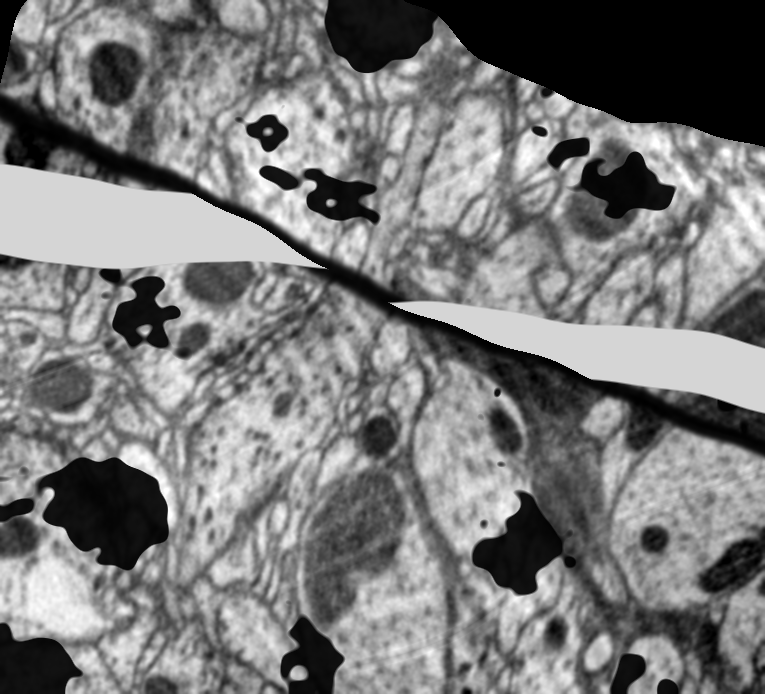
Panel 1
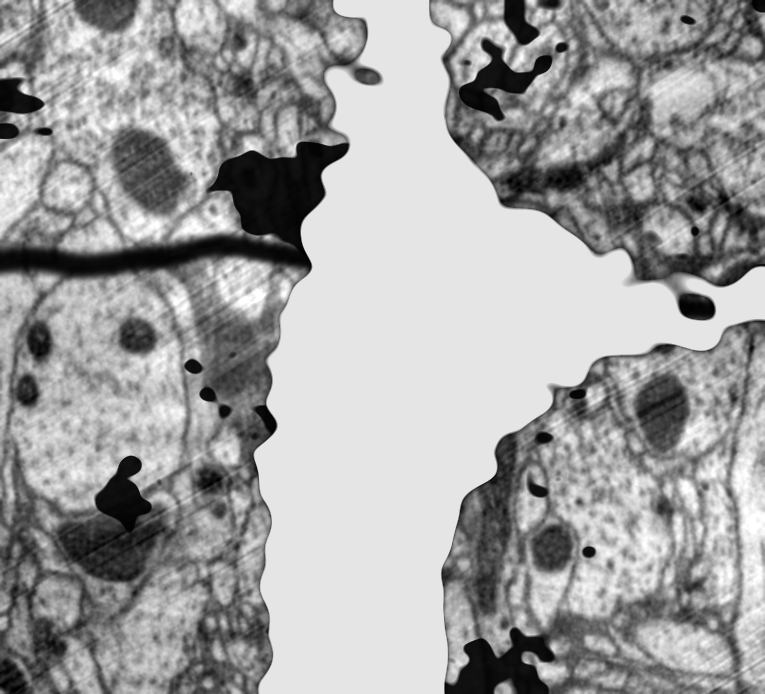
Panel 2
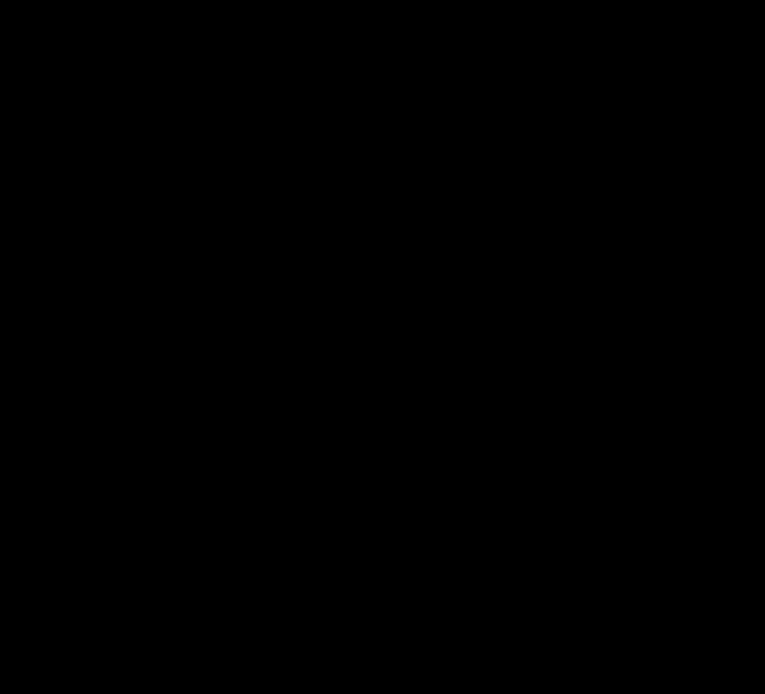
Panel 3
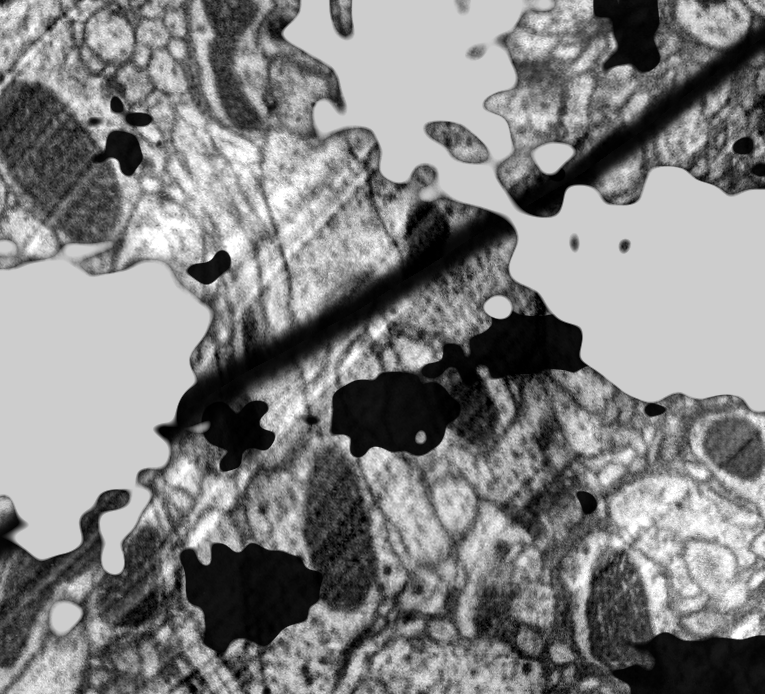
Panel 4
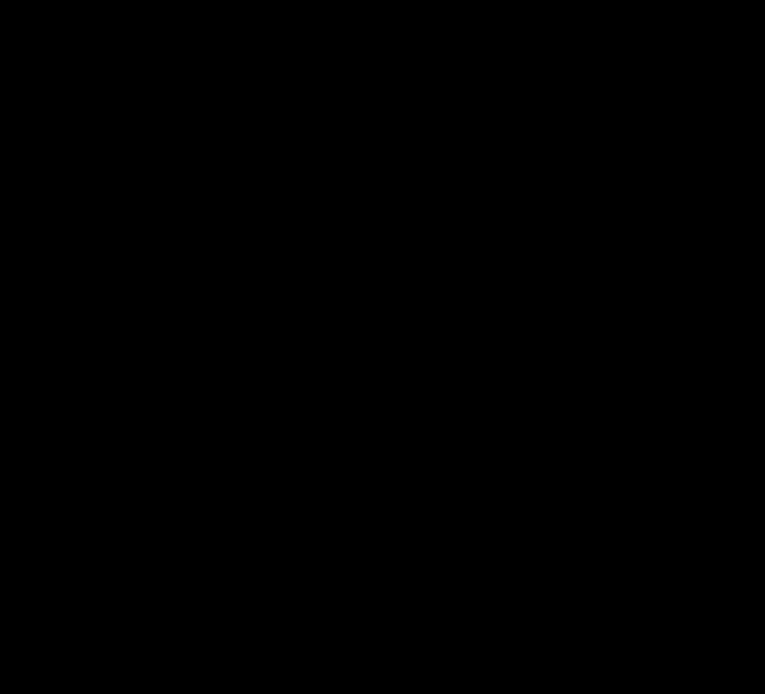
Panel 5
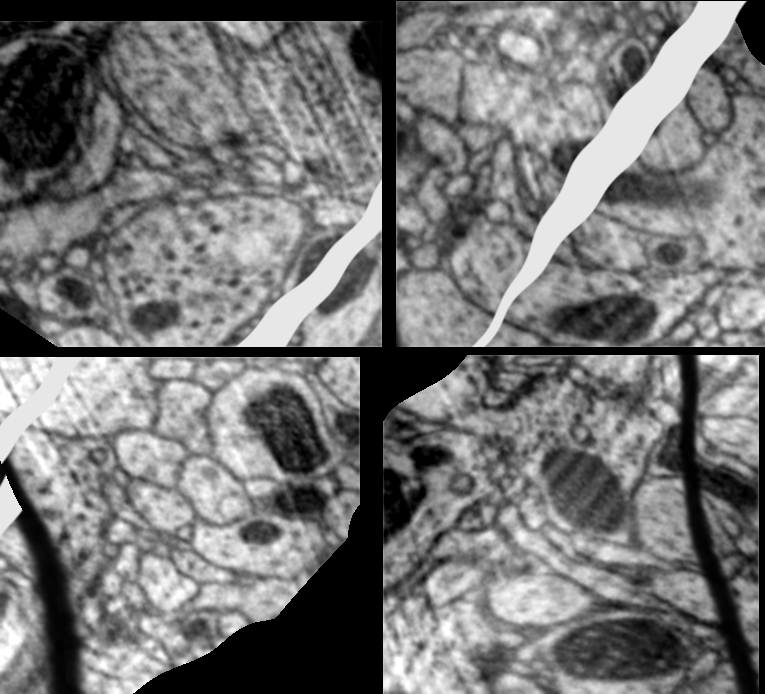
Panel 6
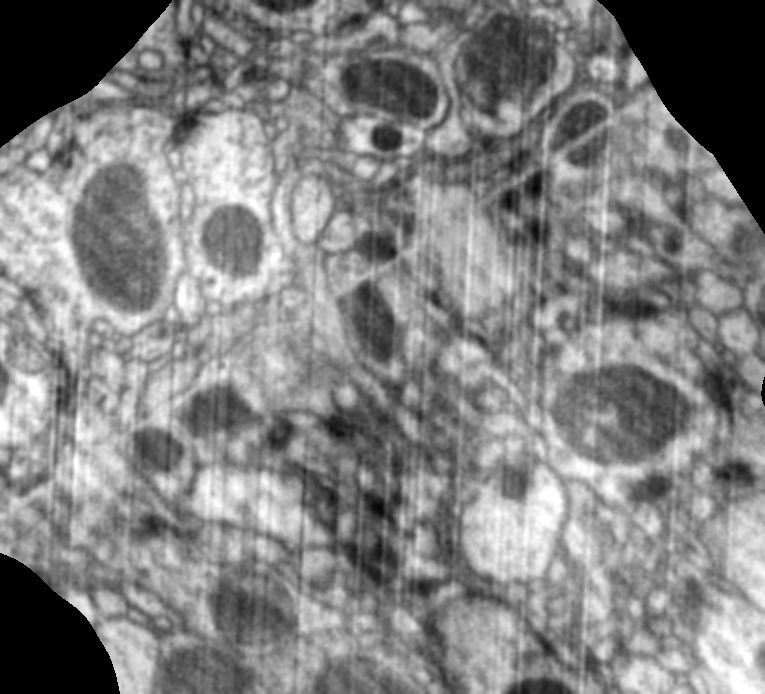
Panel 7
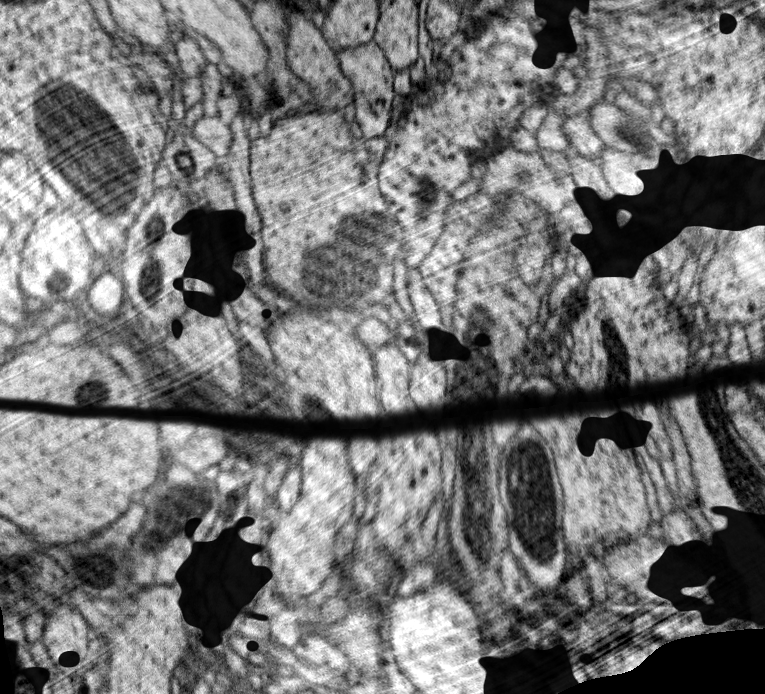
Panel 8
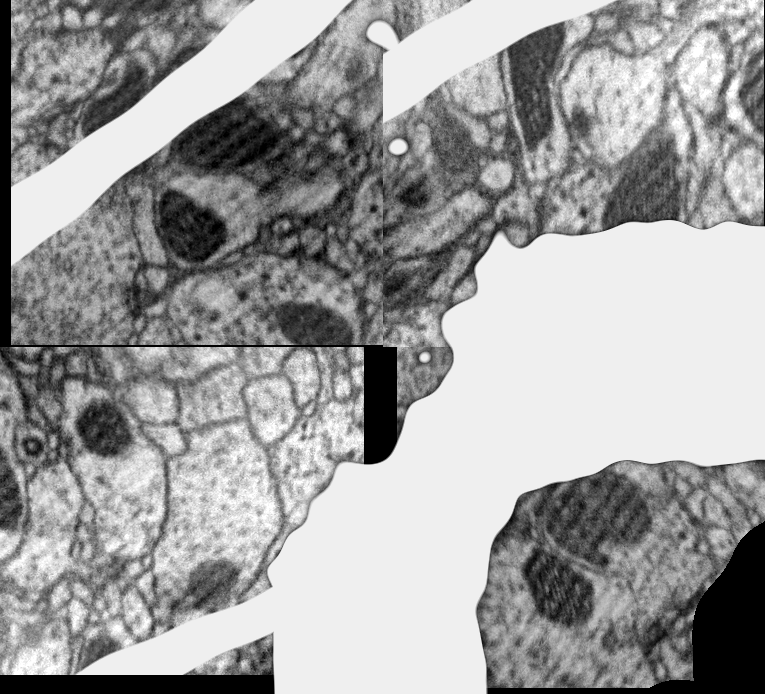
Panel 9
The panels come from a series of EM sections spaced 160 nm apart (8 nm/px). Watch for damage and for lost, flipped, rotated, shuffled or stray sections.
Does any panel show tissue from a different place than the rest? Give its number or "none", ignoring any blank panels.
7

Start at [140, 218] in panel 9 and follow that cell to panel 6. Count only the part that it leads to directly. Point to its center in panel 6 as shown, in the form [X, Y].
[329, 212]

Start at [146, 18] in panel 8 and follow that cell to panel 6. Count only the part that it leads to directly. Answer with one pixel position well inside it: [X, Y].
[741, 309]

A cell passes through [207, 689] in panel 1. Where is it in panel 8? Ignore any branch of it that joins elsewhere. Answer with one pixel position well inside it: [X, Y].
[443, 14]

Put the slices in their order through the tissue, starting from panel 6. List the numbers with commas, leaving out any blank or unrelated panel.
6, 9, 4, 8, 2, 1

